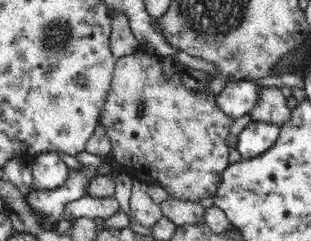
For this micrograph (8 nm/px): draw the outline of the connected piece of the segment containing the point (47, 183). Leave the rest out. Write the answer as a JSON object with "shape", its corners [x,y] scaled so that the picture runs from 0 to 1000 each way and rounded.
{"shape":[[[141,627],[116,639],[103,668],[106,784],[167,788],[206,768],[222,693],[180,631]]]}

